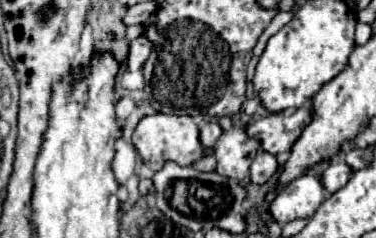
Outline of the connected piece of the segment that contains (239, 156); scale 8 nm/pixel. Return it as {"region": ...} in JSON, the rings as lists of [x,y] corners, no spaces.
{"region":[[[233,126],[225,130],[215,144],[217,174],[233,180],[243,180],[249,176],[249,166],[259,150],[261,140],[247,136],[245,126]]]}

